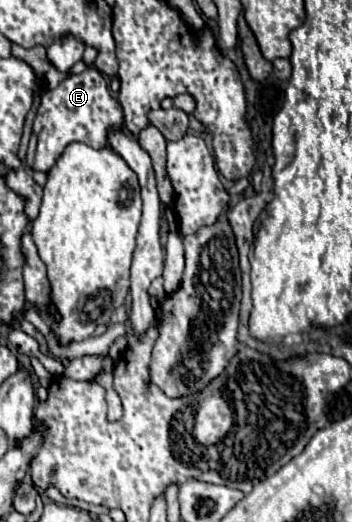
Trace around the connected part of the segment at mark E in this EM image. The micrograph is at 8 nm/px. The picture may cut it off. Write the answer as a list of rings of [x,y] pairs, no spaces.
[[[87,67],[83,73],[71,75],[55,89],[43,93],[37,113],[37,125],[39,123],[41,131],[37,135],[33,169],[47,173],[57,161],[57,155],[61,155],[71,141],[89,143],[91,147],[105,147],[105,131],[109,131],[109,127],[121,127],[123,111],[121,105],[111,97],[103,75],[95,67]]]

